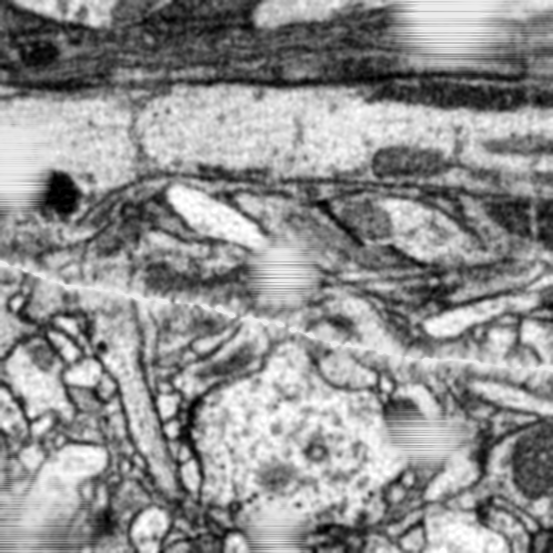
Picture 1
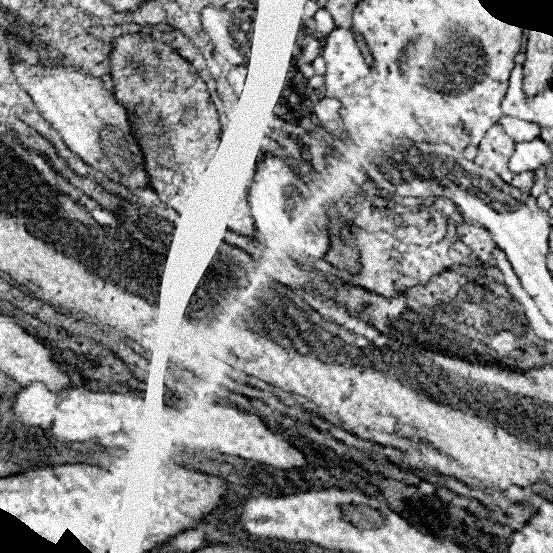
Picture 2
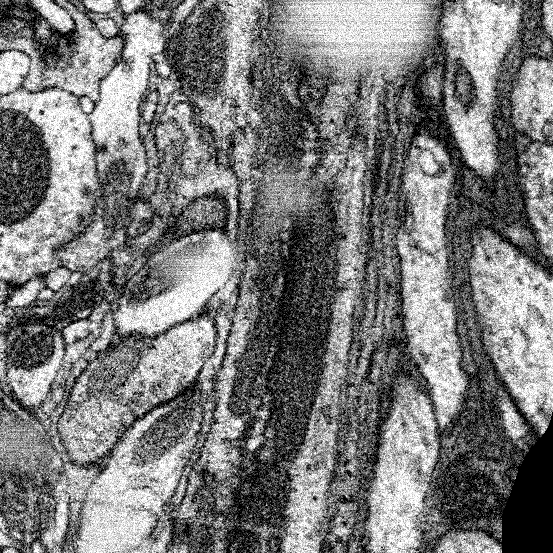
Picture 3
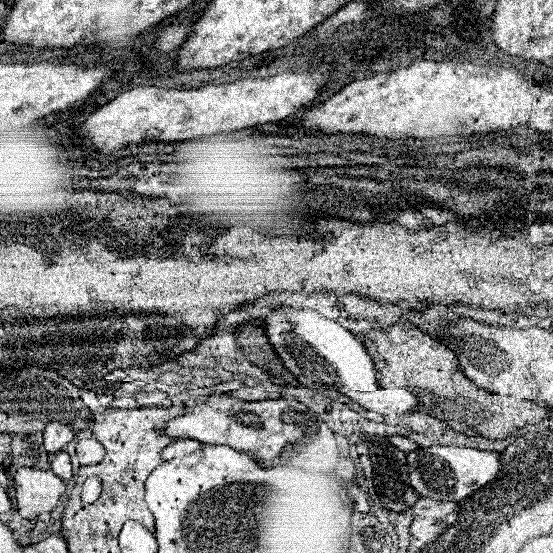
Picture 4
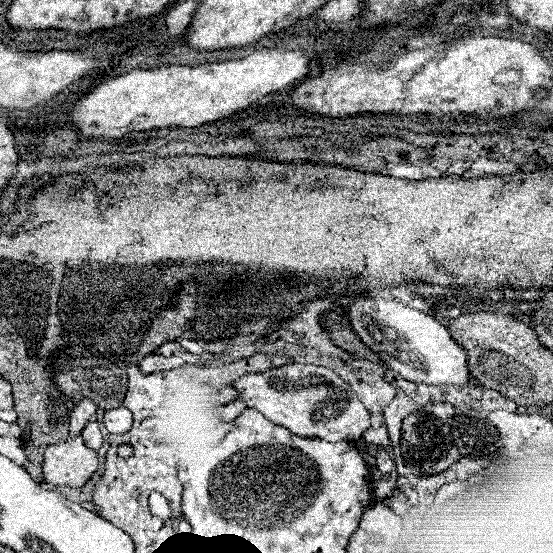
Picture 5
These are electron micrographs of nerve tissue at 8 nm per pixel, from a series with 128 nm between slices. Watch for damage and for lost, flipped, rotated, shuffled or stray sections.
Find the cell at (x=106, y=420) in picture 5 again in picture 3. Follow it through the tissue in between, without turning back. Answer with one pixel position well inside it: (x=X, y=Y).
(x=107, y=29)

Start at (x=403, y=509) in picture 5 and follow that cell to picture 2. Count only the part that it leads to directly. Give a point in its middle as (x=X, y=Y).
(x=341, y=5)

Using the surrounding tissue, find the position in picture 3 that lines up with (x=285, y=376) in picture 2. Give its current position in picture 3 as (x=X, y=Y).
(x=364, y=210)

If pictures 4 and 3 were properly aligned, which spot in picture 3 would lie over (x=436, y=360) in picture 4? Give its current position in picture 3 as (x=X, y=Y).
(x=134, y=415)

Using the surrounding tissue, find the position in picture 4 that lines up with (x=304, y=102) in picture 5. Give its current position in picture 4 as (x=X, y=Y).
(x=275, y=139)

